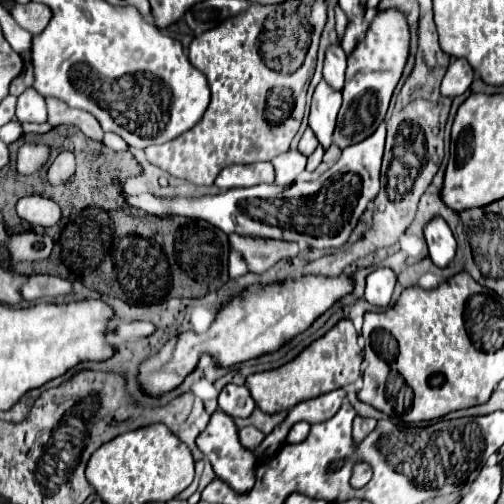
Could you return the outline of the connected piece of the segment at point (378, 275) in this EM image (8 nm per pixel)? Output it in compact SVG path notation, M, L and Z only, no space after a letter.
M381 267L375 269L369 277L367 277L367 289L365 289L365 299L373 305L389 305L391 297L393 297L393 289L397 283L397 273L389 267Z

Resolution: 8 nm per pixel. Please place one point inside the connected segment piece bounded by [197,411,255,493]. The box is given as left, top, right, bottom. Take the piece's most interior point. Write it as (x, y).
(218, 441)

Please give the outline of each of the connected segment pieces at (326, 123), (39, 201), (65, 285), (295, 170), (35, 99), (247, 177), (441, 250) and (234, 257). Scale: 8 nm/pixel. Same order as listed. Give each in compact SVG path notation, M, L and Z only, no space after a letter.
M319 83L315 87L311 99L311 113L309 113L309 127L315 131L319 143L329 149L335 131L335 119L341 107L341 91L333 91L329 83Z
M41 195L23 197L17 202L16 211L21 219L29 221L31 225L41 225L41 227L51 227L61 217L59 205Z
M33 275L23 287L21 293L27 301L37 301L45 297L65 297L73 295L73 285L67 279L53 277L53 275Z
M291 149L285 155L279 155L271 161L275 165L275 185L291 185L297 181L297 177L305 171L307 157L299 149Z
M33 87L19 95L19 101L17 101L17 119L21 123L25 123L25 121L45 123L47 121L45 99L41 95L37 95L37 91L33 91Z
M271 163L229 165L215 179L215 185L223 191L227 191L227 187L253 187L253 185L261 185L261 183L273 183L273 165Z
M433 217L425 229L425 241L429 247L429 257L437 267L447 267L457 251L457 241L443 217Z
M231 251L231 255L229 255L229 277L235 279L235 277L241 277L241 275L245 275L245 273L247 273L247 267L245 267L245 263L241 261L239 253Z

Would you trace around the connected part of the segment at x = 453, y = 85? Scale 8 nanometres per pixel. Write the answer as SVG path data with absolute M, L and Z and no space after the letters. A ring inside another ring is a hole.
M453 59L445 77L443 77L441 93L447 97L457 97L469 89L471 81L473 81L473 69L471 69L469 61L467 59Z

